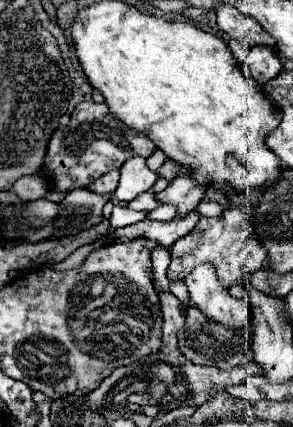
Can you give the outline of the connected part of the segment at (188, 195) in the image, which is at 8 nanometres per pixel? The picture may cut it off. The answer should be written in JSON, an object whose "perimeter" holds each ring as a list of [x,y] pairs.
{"perimeter":[[[186,171],[182,175],[178,175],[176,179],[172,179],[170,185],[162,193],[156,193],[156,199],[162,203],[178,205],[178,213],[186,215],[198,207],[204,193],[206,193],[206,185],[198,183],[192,177],[192,173]]]}

